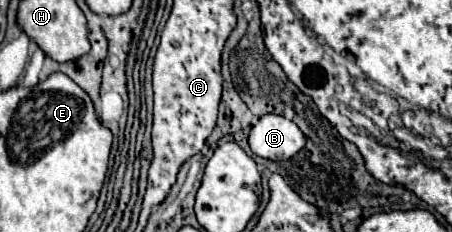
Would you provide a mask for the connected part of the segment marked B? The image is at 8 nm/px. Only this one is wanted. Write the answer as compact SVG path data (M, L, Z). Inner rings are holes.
M263 115L249 133L249 145L257 157L285 161L305 147L305 135L283 115Z

